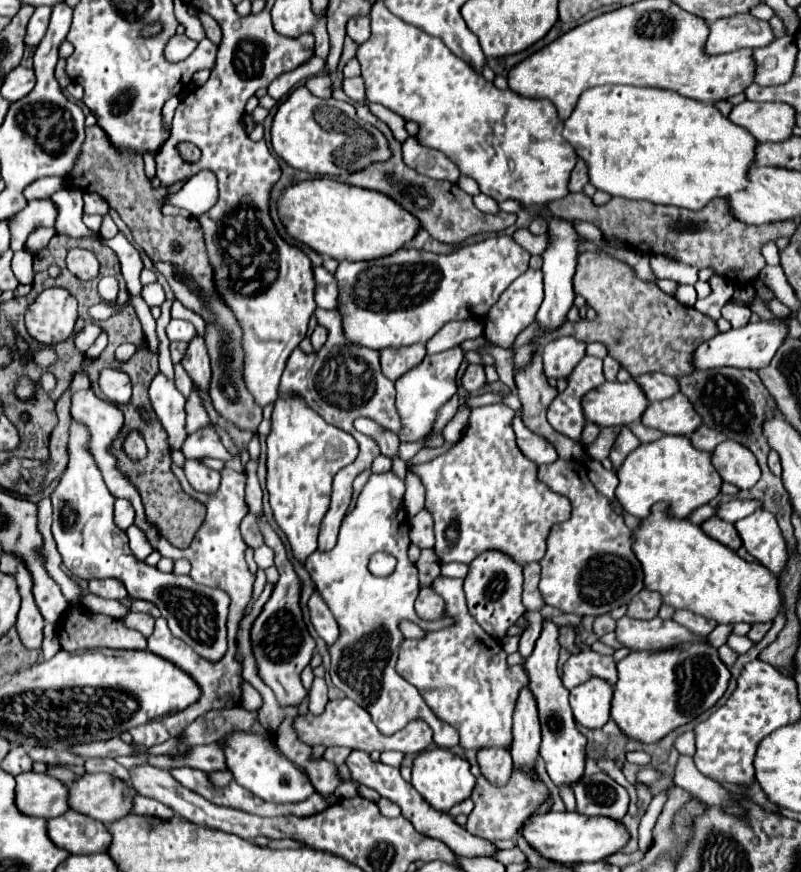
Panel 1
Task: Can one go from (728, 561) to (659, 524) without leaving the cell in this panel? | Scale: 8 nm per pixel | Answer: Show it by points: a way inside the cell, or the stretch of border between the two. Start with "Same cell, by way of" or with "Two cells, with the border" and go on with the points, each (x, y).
Same cell, by way of (694, 557)

